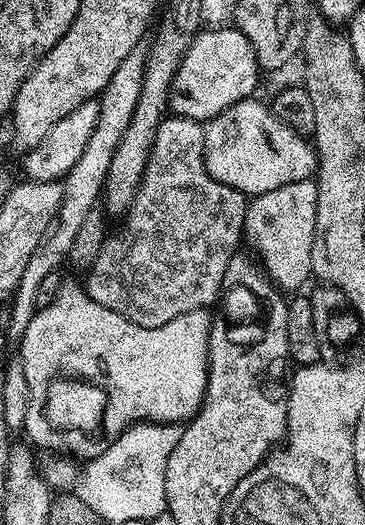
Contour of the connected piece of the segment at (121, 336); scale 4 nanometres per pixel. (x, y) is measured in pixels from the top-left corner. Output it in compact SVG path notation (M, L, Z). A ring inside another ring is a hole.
M70 277L64 278L63 284L57 291L57 297L53 297L53 301L49 305L38 308L29 327L25 329L23 339L17 344L17 349L20 350L17 351L17 357L23 362L25 381L29 381L29 413L25 417L25 435L32 439L30 442L36 448L39 446L51 451L47 453L62 453L64 456L86 461L97 458L101 452L109 449L109 445L113 445L113 441L117 441L117 437L121 437L121 433L127 430L132 423L186 424L199 412L199 407L205 397L207 366L209 365L209 339L213 322L211 313L208 308L201 307L193 309L189 313L181 313L181 317L173 317L173 321L168 321L165 325L156 327L137 325L133 321L121 317L121 313L117 313L113 309L105 309L105 305L97 305L97 301L93 301L87 296L87 290L80 280L78 283L77 280L70 279Z

